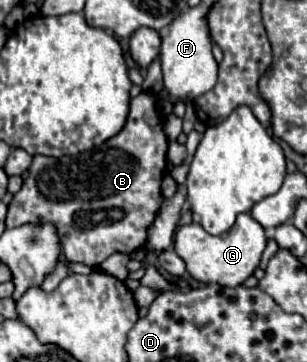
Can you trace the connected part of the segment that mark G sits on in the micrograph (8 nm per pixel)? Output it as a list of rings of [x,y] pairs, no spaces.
[[[239,213],[237,223],[221,235],[209,235],[199,223],[181,225],[175,233],[173,245],[175,245],[175,253],[185,261],[187,271],[191,273],[193,279],[201,283],[237,287],[257,269],[261,253],[267,245],[267,237],[265,237],[265,229],[251,215]]]

